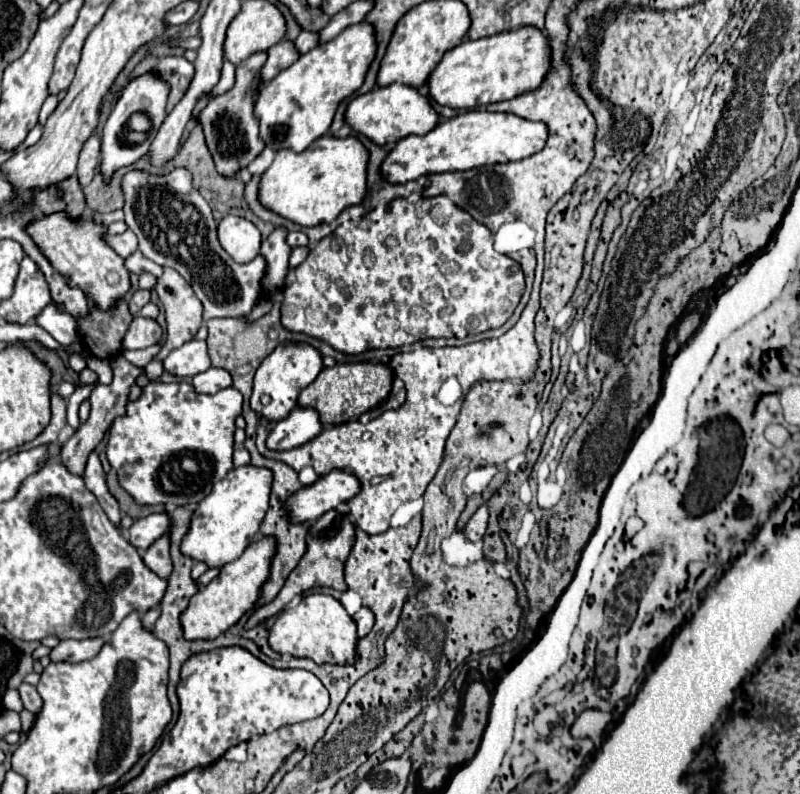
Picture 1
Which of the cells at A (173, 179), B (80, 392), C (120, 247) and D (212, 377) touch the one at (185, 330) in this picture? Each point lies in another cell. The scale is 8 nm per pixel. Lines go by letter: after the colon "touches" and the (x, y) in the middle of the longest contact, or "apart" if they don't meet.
A: touches (190, 287)
B: apart
C: apart
D: apart

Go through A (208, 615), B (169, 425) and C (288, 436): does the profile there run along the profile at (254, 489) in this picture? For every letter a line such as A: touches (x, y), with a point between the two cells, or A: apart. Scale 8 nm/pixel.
A: touches (240, 554)
B: touches (212, 488)
C: apart

